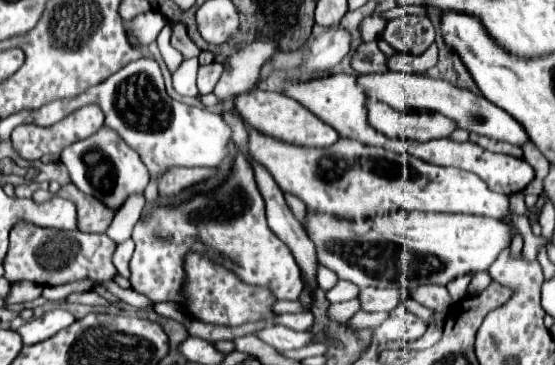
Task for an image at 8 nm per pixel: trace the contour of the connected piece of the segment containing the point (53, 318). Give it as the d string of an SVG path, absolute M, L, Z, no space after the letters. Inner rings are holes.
M56 308L56 310L44 312L42 318L36 318L36 320L30 320L30 322L22 324L18 328L18 334L22 336L26 346L32 346L32 344L38 344L42 340L48 340L50 336L68 328L72 322L76 322L72 312Z

